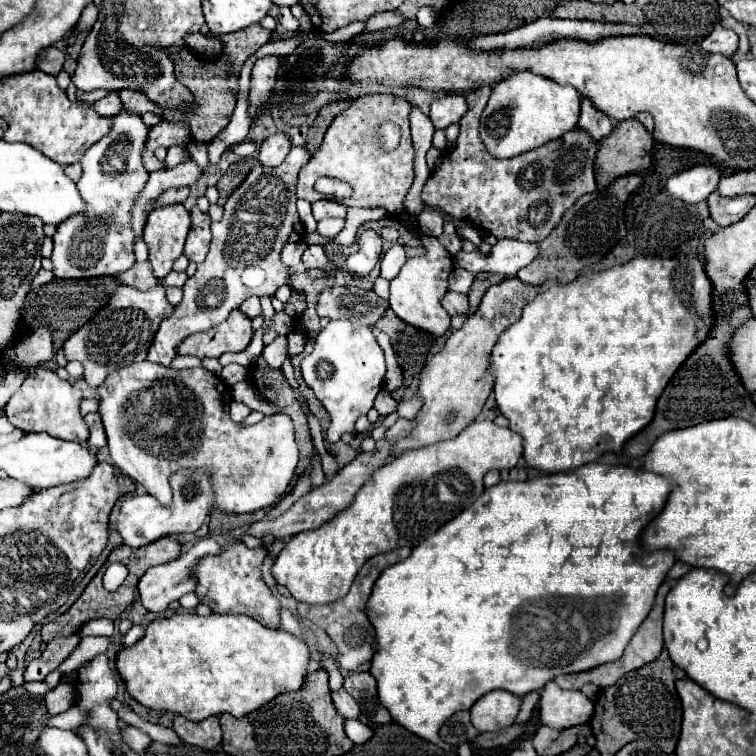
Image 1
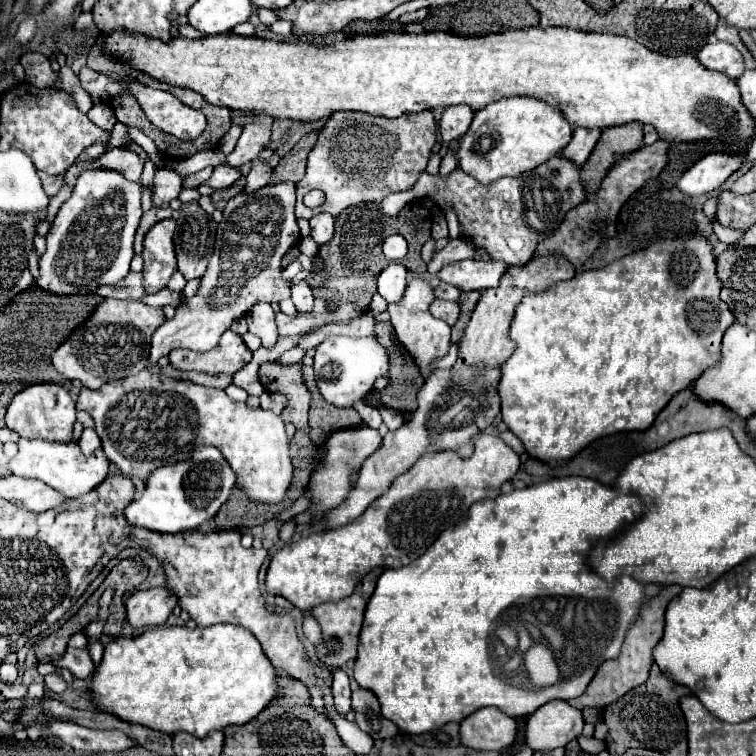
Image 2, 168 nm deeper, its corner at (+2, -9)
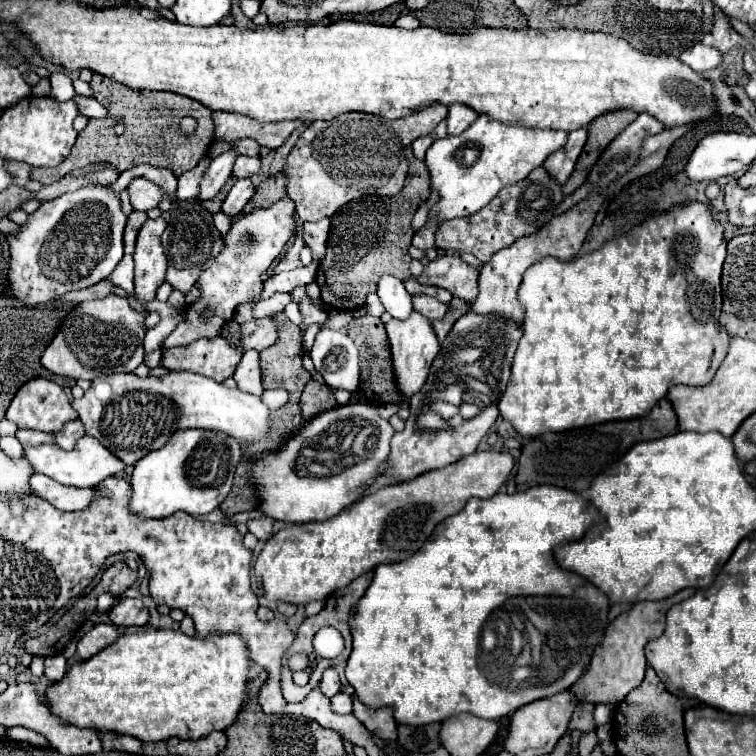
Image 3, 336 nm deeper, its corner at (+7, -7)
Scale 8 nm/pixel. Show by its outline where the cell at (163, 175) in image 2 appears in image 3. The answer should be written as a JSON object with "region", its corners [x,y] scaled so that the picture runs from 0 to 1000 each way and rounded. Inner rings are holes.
{"region":[[[192,235],[173,238],[168,251],[171,251],[171,265],[173,265],[176,278],[189,278],[189,280],[208,275],[213,257],[216,257],[213,249],[208,249],[202,241],[197,241]]]}

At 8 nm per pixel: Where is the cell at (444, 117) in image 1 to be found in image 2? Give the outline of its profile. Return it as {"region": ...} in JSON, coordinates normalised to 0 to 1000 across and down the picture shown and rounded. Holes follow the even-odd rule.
{"region":[[[595,140],[585,148],[585,156],[579,161],[579,169],[582,169],[582,177],[585,177],[585,194],[581,200],[583,208],[590,204],[593,198],[593,188],[601,185],[601,183],[611,183],[622,164],[624,164],[624,153],[627,153],[627,146],[622,140]]]}

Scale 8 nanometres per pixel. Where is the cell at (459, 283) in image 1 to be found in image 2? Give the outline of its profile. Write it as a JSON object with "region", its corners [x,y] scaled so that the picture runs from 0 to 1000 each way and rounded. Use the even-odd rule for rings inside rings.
{"region":[[[582,373],[582,378],[577,381],[577,394],[585,394],[585,397],[606,397],[608,389],[611,389],[608,381],[595,378],[590,373]]]}

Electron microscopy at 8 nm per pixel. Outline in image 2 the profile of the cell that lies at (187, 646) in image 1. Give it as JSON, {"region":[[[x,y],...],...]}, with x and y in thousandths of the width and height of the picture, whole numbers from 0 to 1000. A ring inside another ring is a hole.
{"region":[[[283,825],[278,831],[257,831],[251,833],[249,828],[209,828],[201,833],[193,833],[190,839],[180,841],[180,844],[151,844],[138,854],[138,868],[132,881],[124,889],[122,897],[122,915],[124,915],[124,926],[130,929],[130,934],[167,955],[180,955],[220,971],[233,971],[233,968],[251,968],[259,976],[272,976],[272,971],[278,966],[294,966],[304,958],[328,958],[339,944],[344,944],[365,921],[368,921],[368,892],[362,889],[362,881],[357,878],[357,873],[349,868],[349,860],[344,854],[344,849],[336,844],[336,839],[320,828],[310,828],[310,825]]]}

